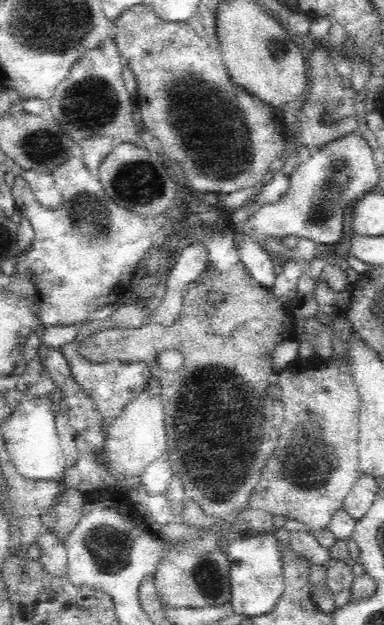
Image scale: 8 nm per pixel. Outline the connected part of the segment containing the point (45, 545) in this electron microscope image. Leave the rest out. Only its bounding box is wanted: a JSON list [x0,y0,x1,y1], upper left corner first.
[38,529,68,576]

